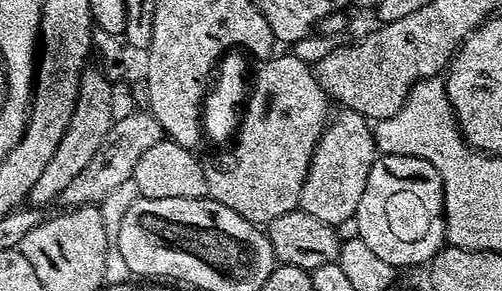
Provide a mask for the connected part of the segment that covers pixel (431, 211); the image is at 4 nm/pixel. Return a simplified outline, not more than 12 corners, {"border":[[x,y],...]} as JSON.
{"border":[[379,155],[358,238],[395,270],[446,240],[442,179],[424,158]]}

